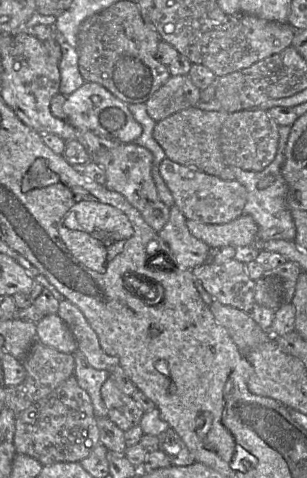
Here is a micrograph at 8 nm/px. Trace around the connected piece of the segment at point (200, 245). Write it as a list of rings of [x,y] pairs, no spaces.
[[[174,205],[170,207],[169,220],[157,235],[175,264],[173,267],[191,270],[205,262],[210,247],[191,234],[186,222],[185,215]]]

